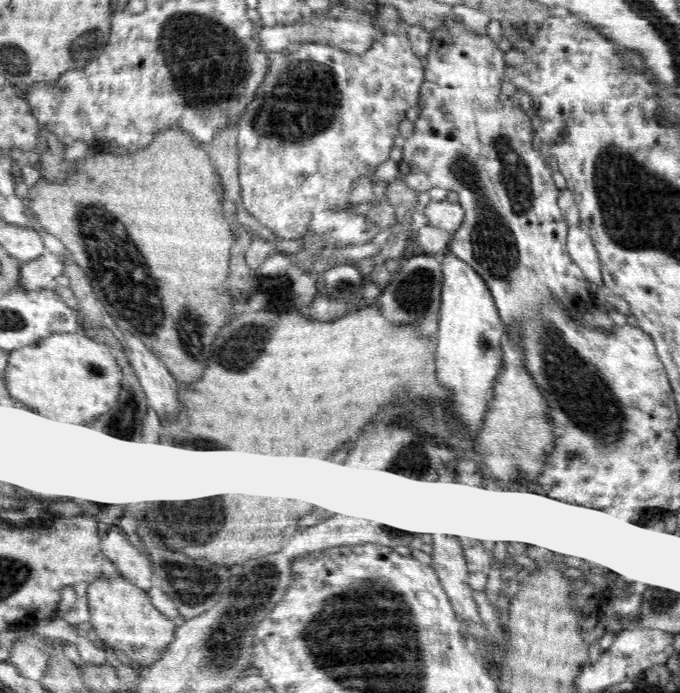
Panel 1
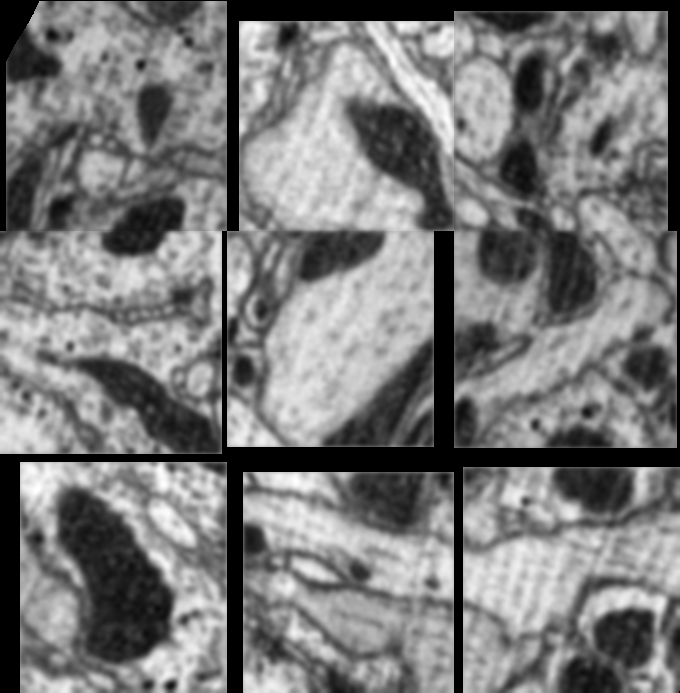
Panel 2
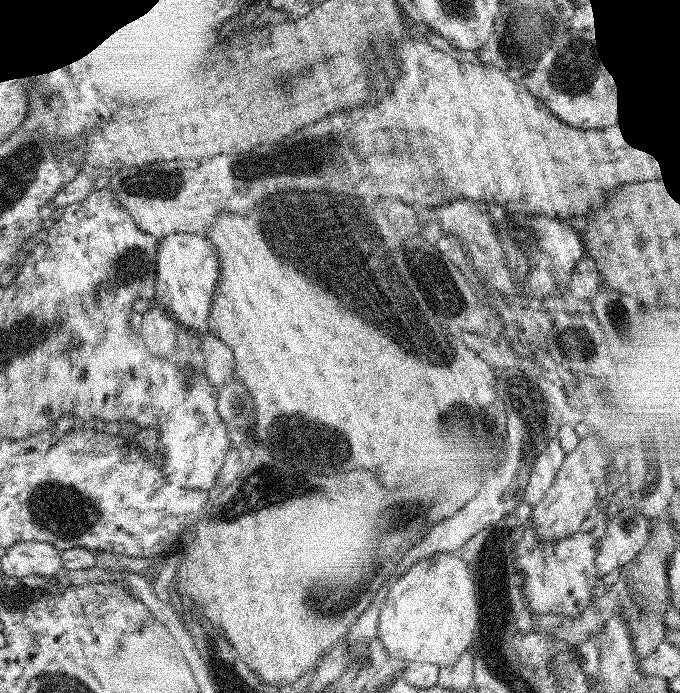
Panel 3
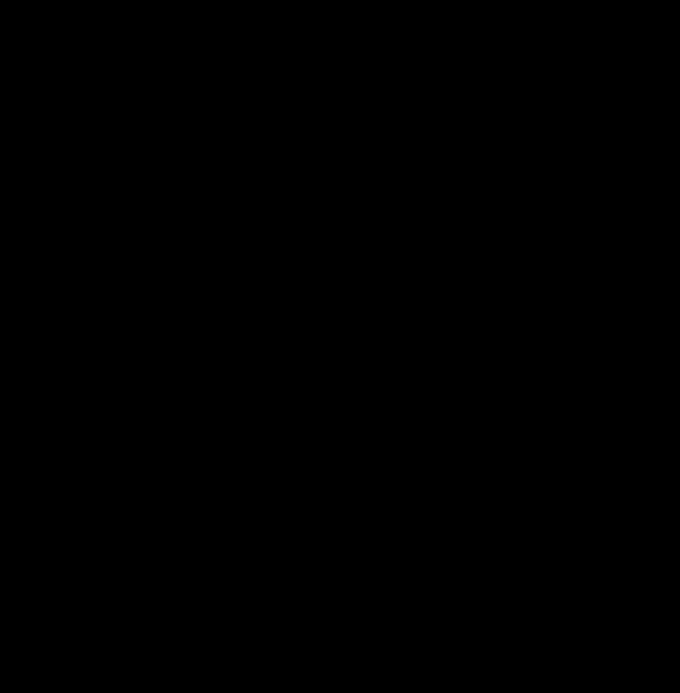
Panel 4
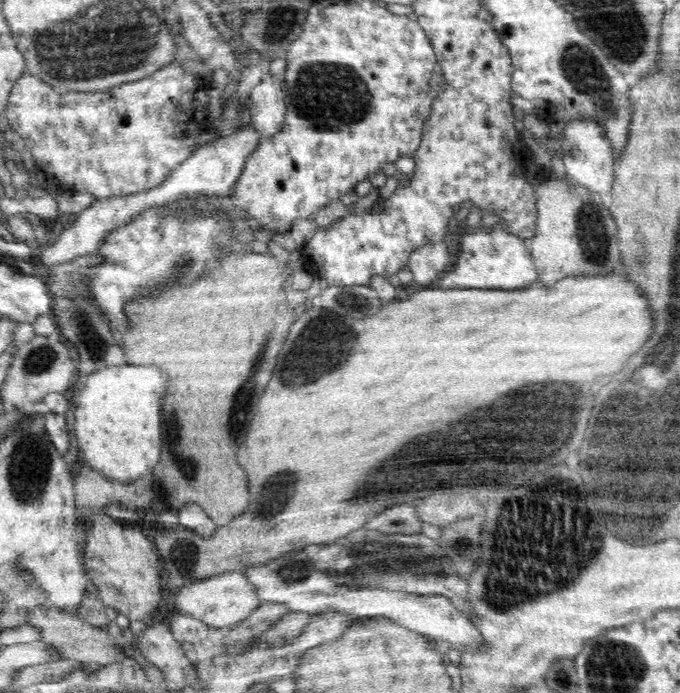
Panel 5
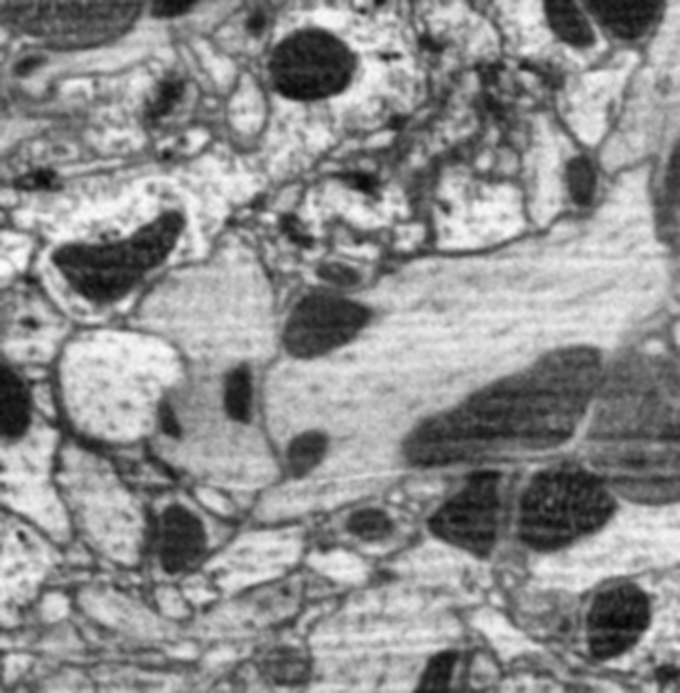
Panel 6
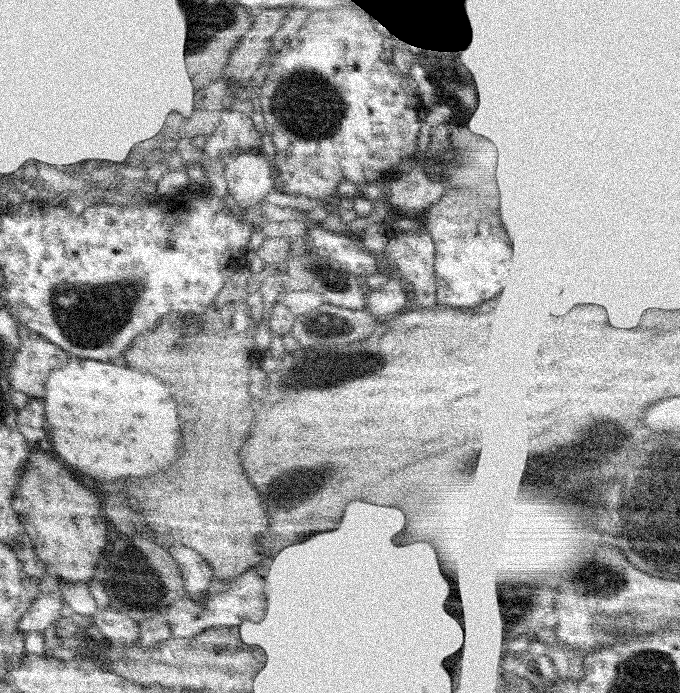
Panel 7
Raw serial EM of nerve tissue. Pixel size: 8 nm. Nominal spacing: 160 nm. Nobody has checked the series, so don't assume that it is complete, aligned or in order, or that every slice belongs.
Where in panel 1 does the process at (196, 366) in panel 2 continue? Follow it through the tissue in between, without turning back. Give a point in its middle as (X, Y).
(446, 216)

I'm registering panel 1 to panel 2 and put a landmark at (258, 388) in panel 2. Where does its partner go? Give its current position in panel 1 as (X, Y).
(412, 303)

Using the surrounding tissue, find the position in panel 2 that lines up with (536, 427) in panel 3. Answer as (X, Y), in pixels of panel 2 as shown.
(579, 267)

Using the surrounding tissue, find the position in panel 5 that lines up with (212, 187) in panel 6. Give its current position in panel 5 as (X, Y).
(238, 214)

